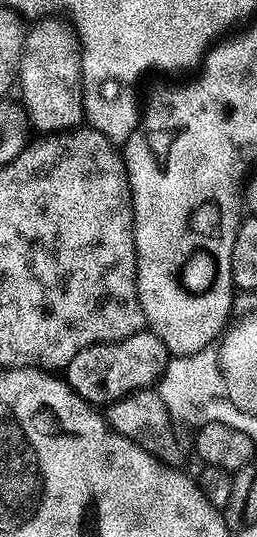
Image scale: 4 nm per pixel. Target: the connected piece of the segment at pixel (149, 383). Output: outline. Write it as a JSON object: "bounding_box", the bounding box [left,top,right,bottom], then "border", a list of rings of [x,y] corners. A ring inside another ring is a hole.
{"bounding_box":[64,330,167,406],"border":[[[143,330],[111,344],[93,344],[80,350],[64,369],[64,379],[70,389],[89,404],[109,406],[128,394],[154,388],[162,379],[167,359],[164,342],[160,342],[156,333]]]}

